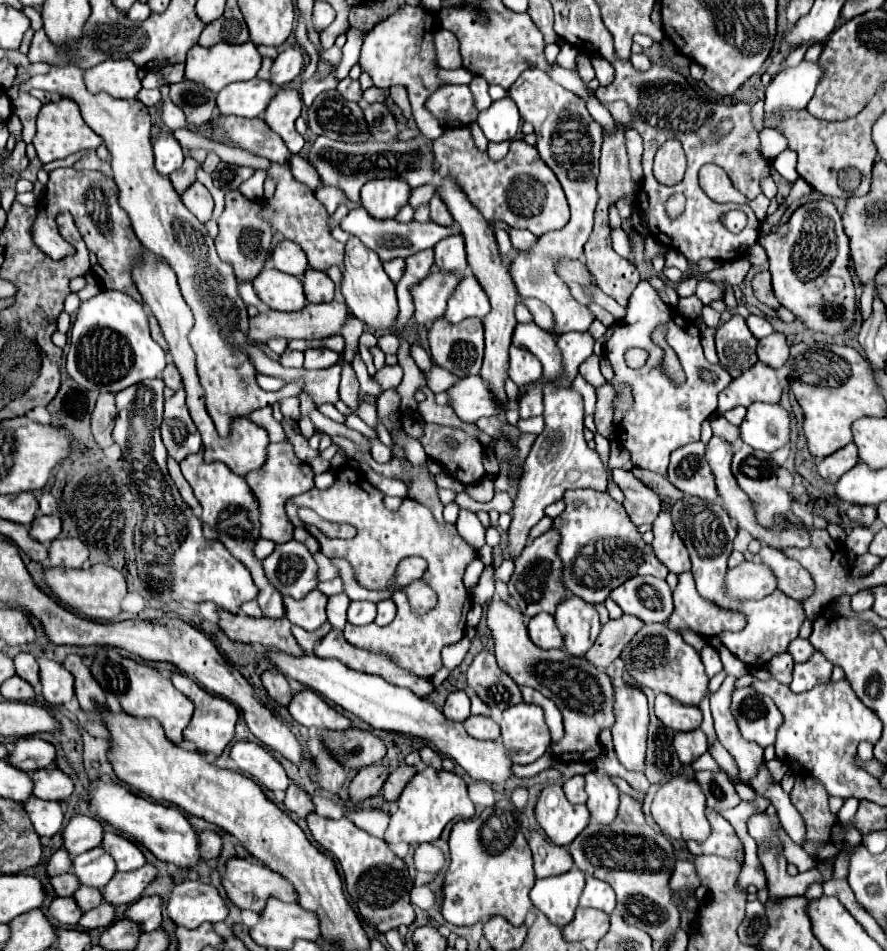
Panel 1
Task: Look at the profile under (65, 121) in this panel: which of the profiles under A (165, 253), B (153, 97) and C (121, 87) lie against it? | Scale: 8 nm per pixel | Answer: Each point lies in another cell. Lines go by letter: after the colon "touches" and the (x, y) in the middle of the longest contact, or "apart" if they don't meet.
A: touches (82, 116)
B: apart
C: apart

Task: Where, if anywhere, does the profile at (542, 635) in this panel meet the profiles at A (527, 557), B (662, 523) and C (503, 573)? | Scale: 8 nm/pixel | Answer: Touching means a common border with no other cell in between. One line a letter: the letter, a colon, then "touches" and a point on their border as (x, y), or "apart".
A: touches (539, 613)
B: apart
C: apart

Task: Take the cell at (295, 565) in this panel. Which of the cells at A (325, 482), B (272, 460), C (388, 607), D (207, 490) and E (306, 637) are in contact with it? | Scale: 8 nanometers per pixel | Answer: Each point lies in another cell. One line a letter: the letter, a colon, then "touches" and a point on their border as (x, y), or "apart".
A: apart
B: touches (284, 542)
C: apart
D: touches (268, 580)
E: apart

